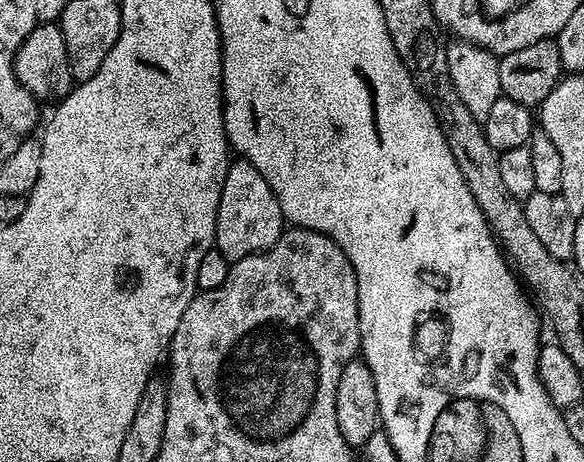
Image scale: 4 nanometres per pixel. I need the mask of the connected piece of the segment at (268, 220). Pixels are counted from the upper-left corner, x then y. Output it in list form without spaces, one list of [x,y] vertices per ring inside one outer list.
[[[235,161],[225,173],[225,185],[221,189],[221,201],[215,222],[215,245],[228,261],[244,259],[262,251],[268,251],[283,236],[285,220],[281,205],[269,189],[269,181],[253,169],[253,165]]]

